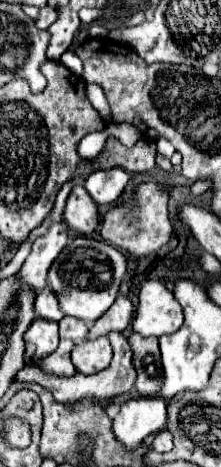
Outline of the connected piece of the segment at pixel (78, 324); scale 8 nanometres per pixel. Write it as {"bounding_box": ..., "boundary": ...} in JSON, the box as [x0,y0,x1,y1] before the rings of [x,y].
{"bounding_box":[60,316,88,342],"boundary":[[[64,316],[60,320],[60,338],[70,338],[74,342],[82,342],[88,336],[88,324],[80,318]]]}

